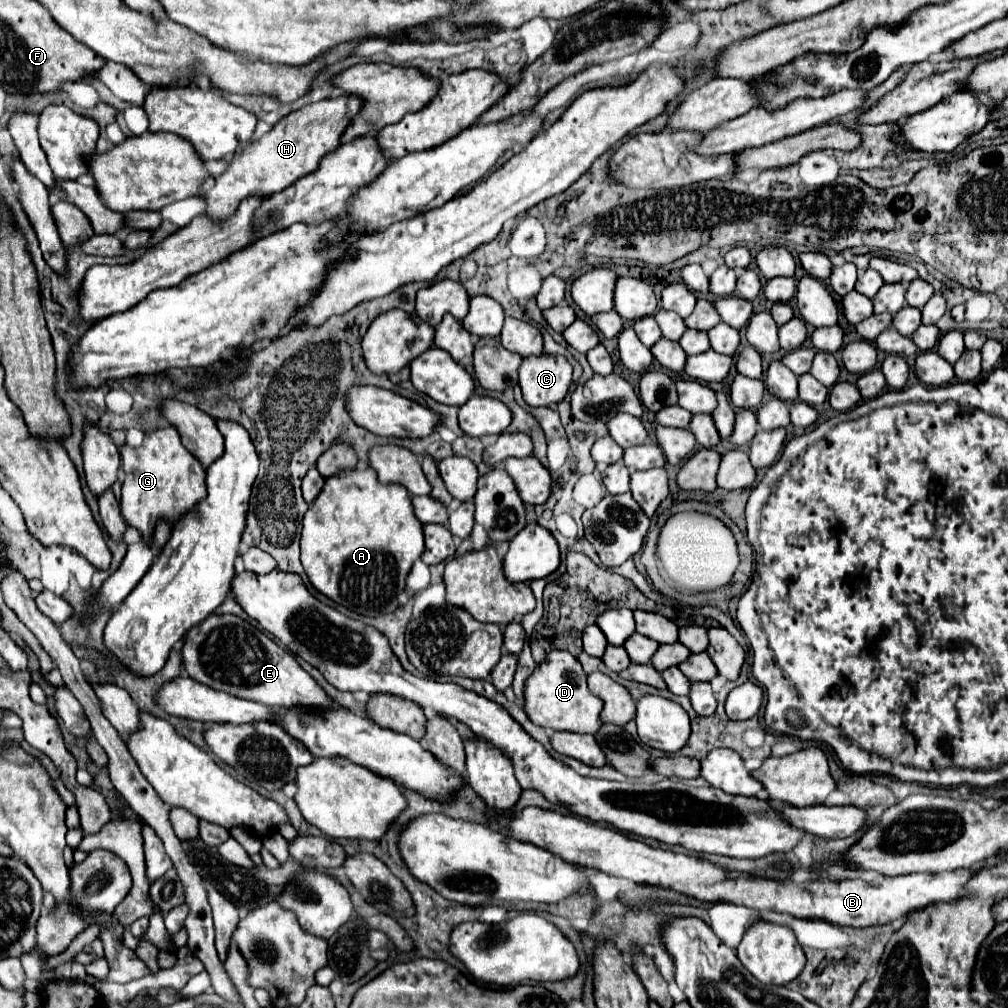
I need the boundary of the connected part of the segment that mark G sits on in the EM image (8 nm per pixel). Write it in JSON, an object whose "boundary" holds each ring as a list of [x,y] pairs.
{"boundary":[[[163,427],[153,433],[145,433],[141,447],[135,449],[125,443],[119,449],[119,453],[121,453],[121,461],[123,461],[123,471],[125,471],[125,481],[121,487],[121,513],[127,521],[127,525],[137,527],[145,539],[151,537],[157,519],[163,517],[163,519],[169,519],[171,523],[175,523],[183,513],[187,513],[197,501],[201,501],[205,497],[205,469],[195,459],[195,455],[191,455],[183,447],[181,437],[175,431],[175,427]]]}

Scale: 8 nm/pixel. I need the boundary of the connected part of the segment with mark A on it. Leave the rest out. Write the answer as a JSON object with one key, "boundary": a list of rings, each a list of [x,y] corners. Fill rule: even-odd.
{"boundary":[[[371,467],[343,471],[343,475],[325,479],[323,491],[303,517],[301,563],[309,581],[335,603],[367,617],[377,617],[397,607],[397,595],[405,589],[405,577],[415,559],[421,557],[423,549],[423,523],[419,523],[415,511],[411,511],[411,495],[407,495],[407,489],[399,487],[399,483],[379,483]]]}

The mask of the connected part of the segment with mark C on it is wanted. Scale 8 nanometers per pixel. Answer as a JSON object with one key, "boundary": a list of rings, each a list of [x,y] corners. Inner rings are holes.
{"boundary":[[[551,353],[531,355],[531,359],[523,359],[519,367],[519,385],[523,391],[523,399],[531,407],[549,407],[551,403],[559,403],[569,391],[571,375],[573,367],[563,355],[551,355]]]}

